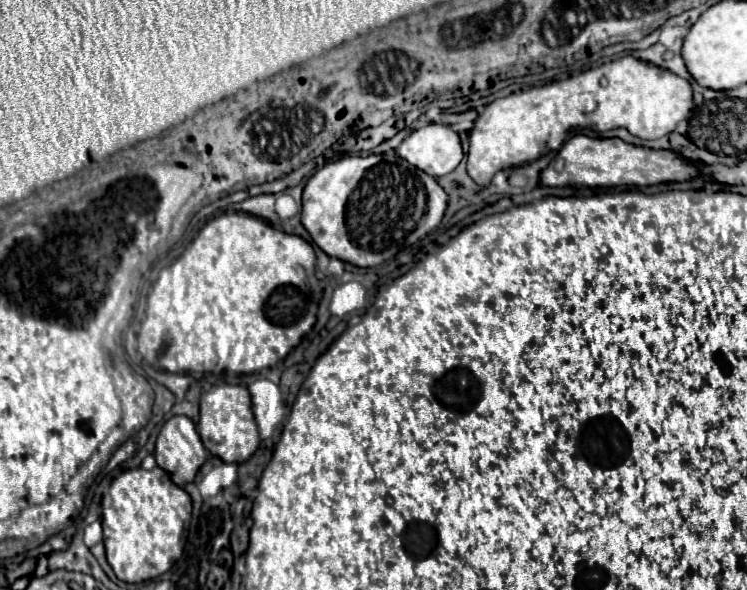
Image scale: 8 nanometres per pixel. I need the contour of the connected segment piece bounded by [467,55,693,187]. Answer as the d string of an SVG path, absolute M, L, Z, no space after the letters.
M629 55L617 61L609 61L597 69L573 74L563 80L552 80L541 86L528 87L525 91L514 92L489 103L469 131L467 173L477 185L487 187L499 169L531 163L551 151L559 151L561 145L567 141L567 135L575 127L589 127L593 131L625 127L631 135L637 135L639 139L659 139L671 133L679 121L689 118L692 110L691 85L683 77Z

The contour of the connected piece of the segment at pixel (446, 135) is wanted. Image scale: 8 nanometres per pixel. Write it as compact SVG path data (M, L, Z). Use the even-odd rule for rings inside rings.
M429 123L427 127L413 131L397 147L397 153L431 177L451 173L463 159L459 135L439 123Z

